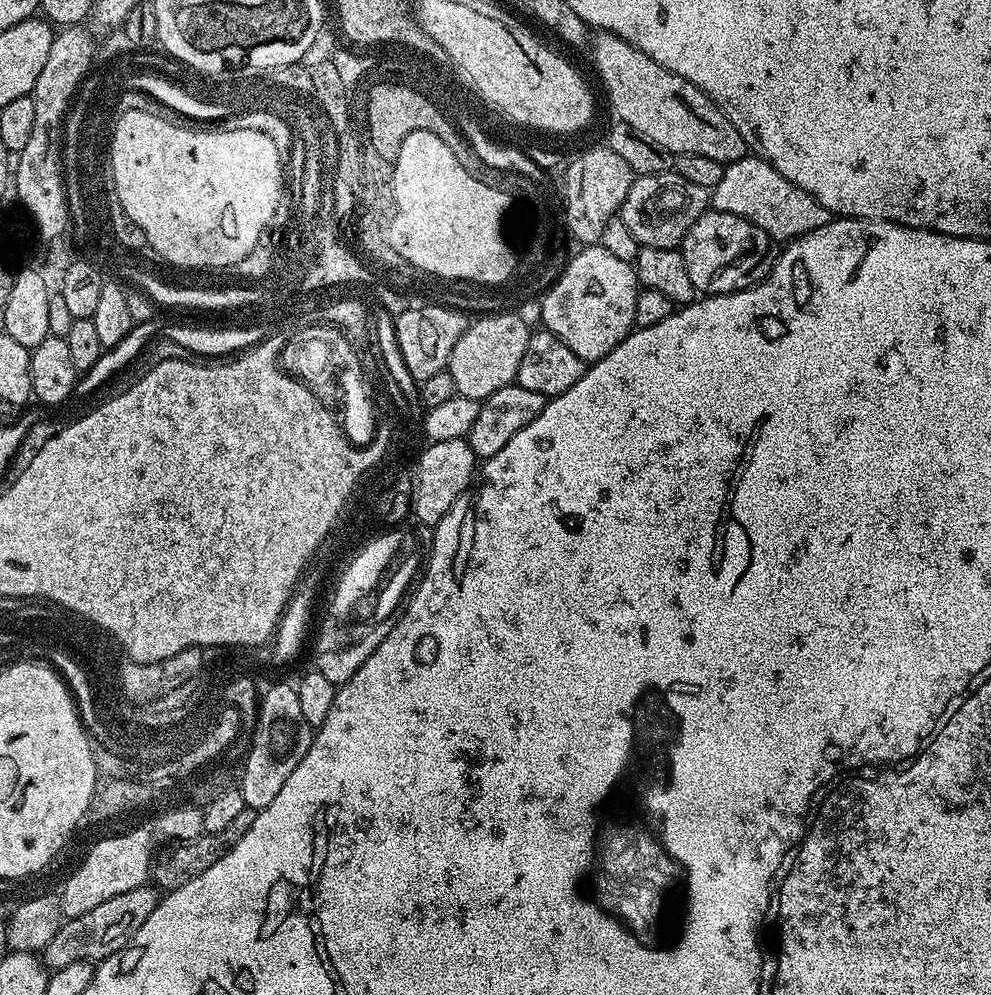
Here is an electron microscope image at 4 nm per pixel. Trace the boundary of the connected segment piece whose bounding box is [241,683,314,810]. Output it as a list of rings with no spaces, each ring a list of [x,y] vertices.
[[[291,683],[276,684],[265,692],[263,689],[258,700],[256,732],[255,743],[249,747],[252,760],[249,760],[246,774],[243,775],[241,788],[247,807],[259,810],[274,802],[286,778],[294,774],[294,766],[302,762],[306,750],[310,750],[312,745],[313,725],[302,718],[298,694]]]

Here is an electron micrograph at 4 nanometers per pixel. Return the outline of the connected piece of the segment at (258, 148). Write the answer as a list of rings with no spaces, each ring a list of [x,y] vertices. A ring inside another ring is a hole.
[[[123,113],[112,125],[110,151],[117,201],[144,223],[144,232],[152,236],[172,260],[198,263],[208,270],[218,270],[228,260],[240,260],[260,224],[272,216],[285,169],[279,164],[277,147],[266,134],[248,129],[223,129],[199,132],[196,126],[176,126],[151,114]]]

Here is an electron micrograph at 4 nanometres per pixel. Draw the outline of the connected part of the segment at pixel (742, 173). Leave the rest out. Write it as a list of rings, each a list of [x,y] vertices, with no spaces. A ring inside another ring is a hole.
[[[745,154],[741,160],[724,165],[724,173],[718,186],[710,190],[710,204],[715,211],[729,212],[754,226],[766,230],[766,234],[777,242],[791,242],[800,236],[826,226],[834,218],[806,190],[794,186],[774,166],[770,166],[762,157]],[[784,240],[784,241],[783,241]]]

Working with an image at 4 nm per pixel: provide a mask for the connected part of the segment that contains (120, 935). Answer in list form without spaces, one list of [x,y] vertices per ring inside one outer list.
[[[151,883],[126,890],[126,894],[117,894],[107,902],[94,906],[94,910],[86,910],[86,914],[75,916],[73,920],[61,923],[58,934],[50,938],[42,953],[42,960],[49,969],[70,966],[70,962],[99,962],[107,956],[113,956],[121,947],[132,939],[132,936],[154,914],[160,904],[161,893]]]

